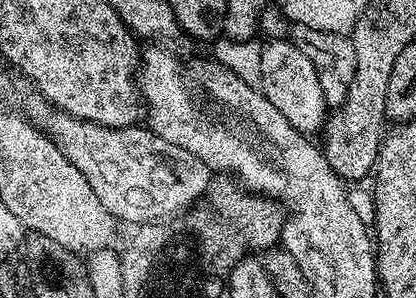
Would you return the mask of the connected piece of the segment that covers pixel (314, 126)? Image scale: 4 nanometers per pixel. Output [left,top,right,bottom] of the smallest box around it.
[260,39,326,135]

